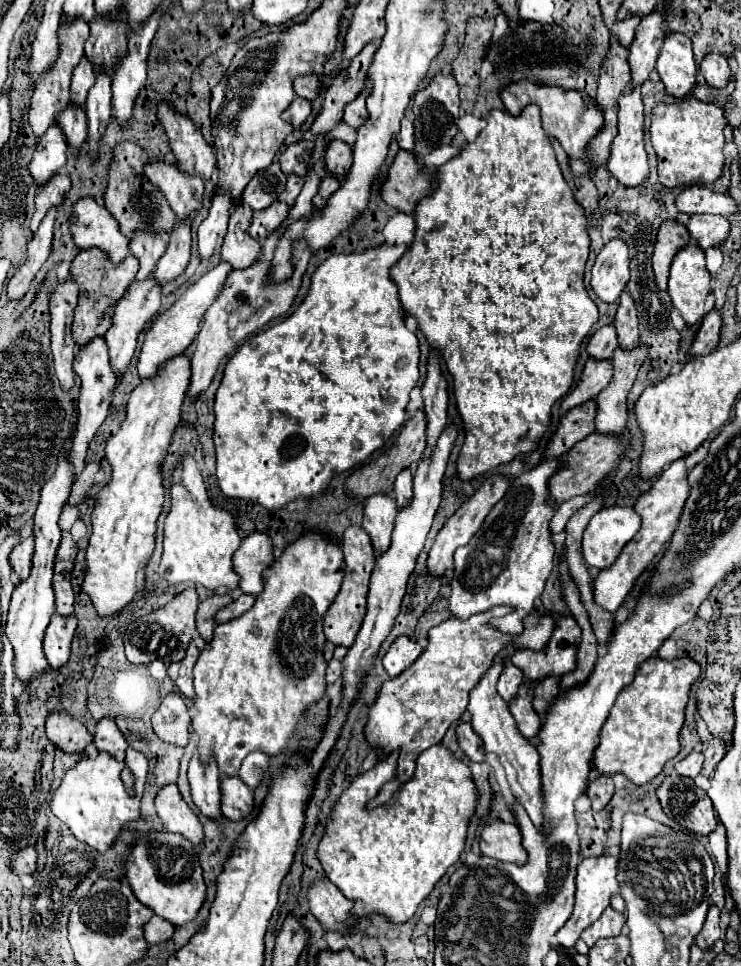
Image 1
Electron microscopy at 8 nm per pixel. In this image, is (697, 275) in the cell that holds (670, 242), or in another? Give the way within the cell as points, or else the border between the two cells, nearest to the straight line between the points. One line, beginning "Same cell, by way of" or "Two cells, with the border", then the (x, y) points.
Two cells, with the border (667, 291), (670, 266), (672, 265), (673, 259), (676, 257), (677, 251), (682, 250), (682, 248), (685, 247), (685, 245), (691, 244), (692, 242)

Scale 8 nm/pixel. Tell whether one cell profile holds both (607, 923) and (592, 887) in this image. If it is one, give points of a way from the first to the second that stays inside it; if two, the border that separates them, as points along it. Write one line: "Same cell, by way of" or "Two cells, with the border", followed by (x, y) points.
Two cells, with the border (581, 938), (581, 933), (588, 926), (596, 922), (604, 913), (604, 910), (610, 907)

